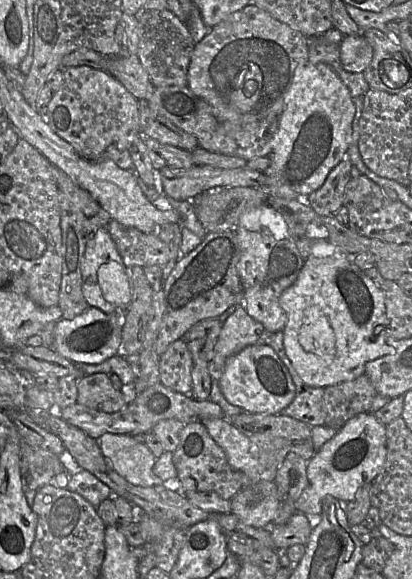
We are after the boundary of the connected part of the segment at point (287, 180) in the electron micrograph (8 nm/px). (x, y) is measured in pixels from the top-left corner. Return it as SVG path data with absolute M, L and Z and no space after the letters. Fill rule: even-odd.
M308 62L305 65L297 68L294 73L292 84L285 98L284 110L279 117L278 129L275 132L274 137L272 139L271 154L267 156L270 158L270 166L263 172L263 185L256 188L263 188L271 195L280 198L296 199L298 201L303 201L303 203L308 203L308 195L322 186L329 172L346 155L347 149L351 141L352 122L354 115L355 105L353 102L353 97L350 94L349 88L343 83L343 81L339 78L337 73L329 65L325 63L311 64Z

